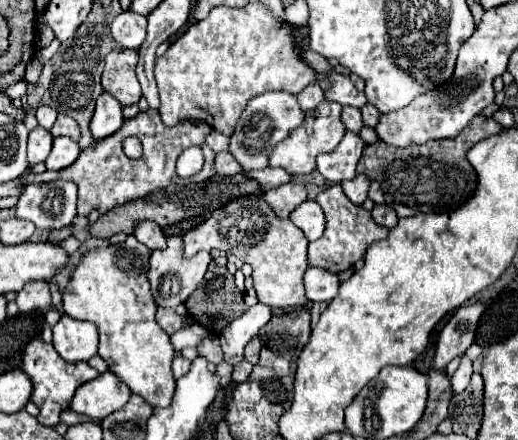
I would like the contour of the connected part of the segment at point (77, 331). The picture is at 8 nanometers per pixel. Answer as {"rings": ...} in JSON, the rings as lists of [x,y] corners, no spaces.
{"rings":[[[68,315],[52,327],[54,349],[64,361],[88,361],[98,349],[98,329],[90,321],[78,321]]]}

